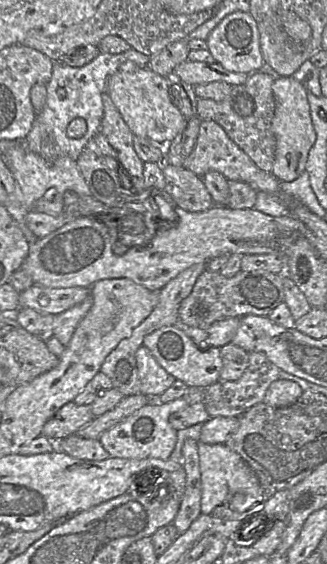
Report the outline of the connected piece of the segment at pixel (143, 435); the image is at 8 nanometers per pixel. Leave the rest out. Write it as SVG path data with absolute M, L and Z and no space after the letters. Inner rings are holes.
M182 397L167 403L150 399L147 405L105 431L98 440L112 458L135 460L146 458L170 459L177 443L177 430L170 425L169 417L187 406L187 402Z

